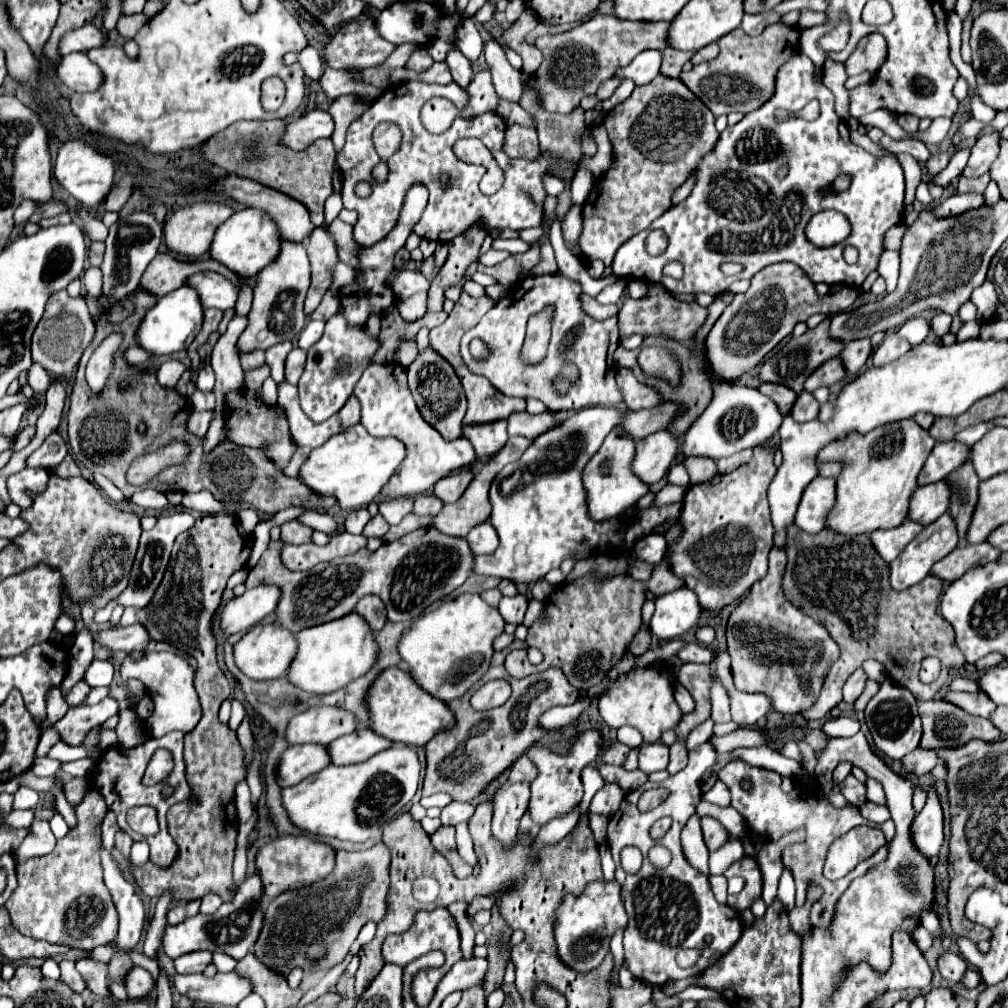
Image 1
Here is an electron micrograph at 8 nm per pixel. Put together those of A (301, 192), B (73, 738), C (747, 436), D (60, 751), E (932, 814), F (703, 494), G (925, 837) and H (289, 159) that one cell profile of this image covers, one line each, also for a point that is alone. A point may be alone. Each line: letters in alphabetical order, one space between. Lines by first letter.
A H
B
C
D
E G
F

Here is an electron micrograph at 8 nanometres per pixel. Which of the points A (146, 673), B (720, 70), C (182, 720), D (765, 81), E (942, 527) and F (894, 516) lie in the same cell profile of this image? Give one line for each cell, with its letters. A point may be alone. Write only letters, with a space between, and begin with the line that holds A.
A C
B D
E
F

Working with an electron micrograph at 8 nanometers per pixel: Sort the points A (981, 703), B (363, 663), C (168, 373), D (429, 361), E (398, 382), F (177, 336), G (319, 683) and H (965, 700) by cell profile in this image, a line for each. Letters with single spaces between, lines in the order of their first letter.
A H
B G
C
D
E
F

